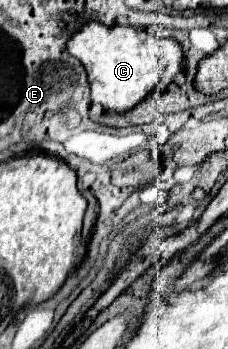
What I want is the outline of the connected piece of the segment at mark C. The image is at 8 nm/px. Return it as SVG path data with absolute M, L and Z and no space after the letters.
M98 21L86 23L66 43L70 55L82 61L88 83L92 89L92 101L100 103L106 111L130 111L150 91L166 89L174 75L180 73L184 51L178 41L170 37L146 37L146 31L120 25L102 25Z

